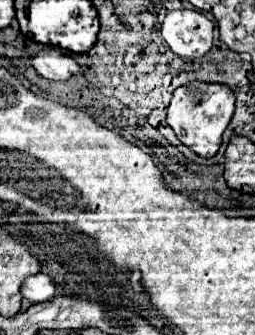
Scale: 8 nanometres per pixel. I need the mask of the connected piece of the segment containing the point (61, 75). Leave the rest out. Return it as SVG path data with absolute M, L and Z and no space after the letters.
M45 49L37 53L33 57L33 67L41 77L49 81L67 81L73 75L81 73L79 63L61 49Z

